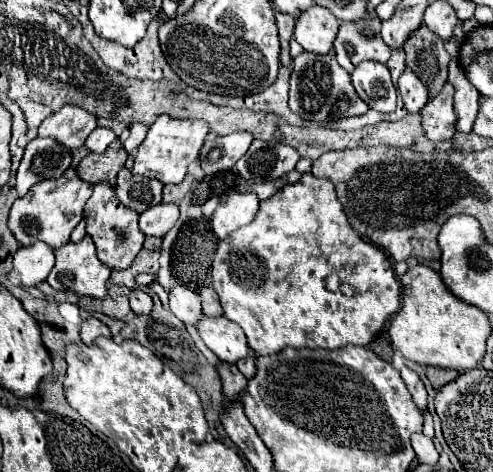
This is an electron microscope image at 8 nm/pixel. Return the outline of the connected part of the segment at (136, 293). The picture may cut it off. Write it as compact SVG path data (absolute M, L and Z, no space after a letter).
M134 288L134 290L130 290L130 306L136 314L150 314L152 312L152 298L144 290Z

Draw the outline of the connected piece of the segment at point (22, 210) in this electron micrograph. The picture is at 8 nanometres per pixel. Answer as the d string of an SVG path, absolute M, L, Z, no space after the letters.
M60 176L58 180L44 180L32 186L32 190L18 198L10 208L8 226L16 240L22 246L30 246L38 240L46 242L50 248L60 248L64 242L70 242L70 232L82 220L82 208L92 194L92 186L80 180L78 176L66 178Z

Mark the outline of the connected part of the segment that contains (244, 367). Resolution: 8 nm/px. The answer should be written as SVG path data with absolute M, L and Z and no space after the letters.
M248 356L244 362L238 362L236 366L238 366L238 370L240 370L246 378L254 378L254 376L256 376L256 360L254 360L254 356Z

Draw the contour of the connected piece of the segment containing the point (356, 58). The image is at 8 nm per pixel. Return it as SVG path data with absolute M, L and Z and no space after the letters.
M380 18L342 22L334 40L334 52L338 64L348 72L364 60L388 62L390 50L380 38Z

